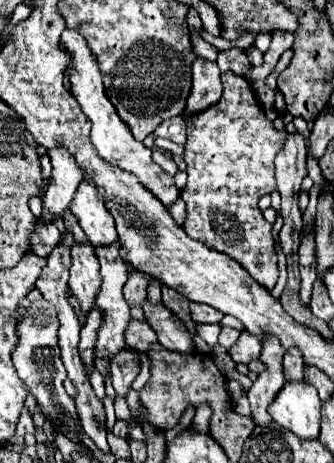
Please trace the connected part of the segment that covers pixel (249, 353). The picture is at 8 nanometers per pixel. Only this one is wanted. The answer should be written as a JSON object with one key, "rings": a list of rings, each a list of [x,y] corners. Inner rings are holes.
{"rings":[[[242,332],[240,338],[236,340],[236,344],[228,350],[230,358],[238,364],[250,364],[252,360],[258,360],[260,358],[260,350],[262,350],[262,344],[260,340],[256,340],[256,336],[248,334],[248,332]]]}

